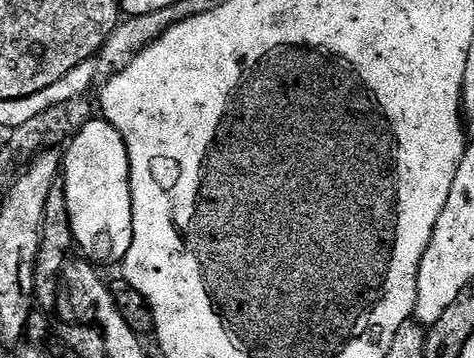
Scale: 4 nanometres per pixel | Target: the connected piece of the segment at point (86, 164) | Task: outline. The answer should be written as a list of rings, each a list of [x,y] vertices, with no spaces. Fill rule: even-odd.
[[[102,118],[84,119],[77,131],[70,137],[61,160],[61,179],[64,184],[71,234],[84,257],[96,266],[102,264],[122,265],[129,254],[129,246],[133,246],[133,206],[131,205],[131,167],[129,154],[121,134],[110,122]]]

